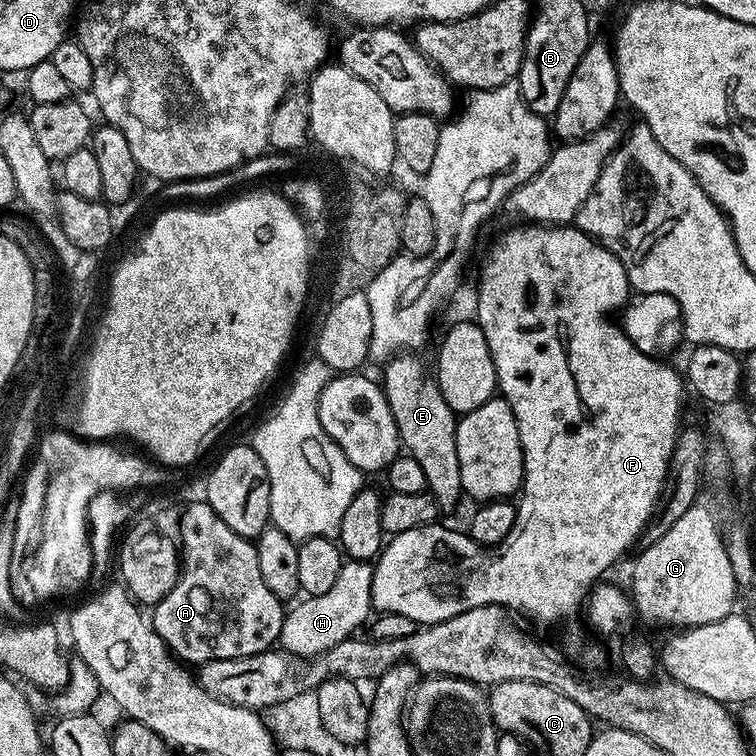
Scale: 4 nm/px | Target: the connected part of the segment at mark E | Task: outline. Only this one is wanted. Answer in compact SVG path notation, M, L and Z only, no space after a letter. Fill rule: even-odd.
M401 354L387 361L383 365L382 387L390 410L394 414L394 422L398 426L403 451L412 456L414 462L418 462L418 466L422 466L422 471L426 474L428 492L438 502L441 513L448 514L454 511L459 506L460 499L465 499L466 496L462 482L462 470L458 466L458 446L456 445L458 416L450 410L450 406L446 406L446 398L442 398L442 390L430 375L429 365L427 368L416 356L419 355Z

